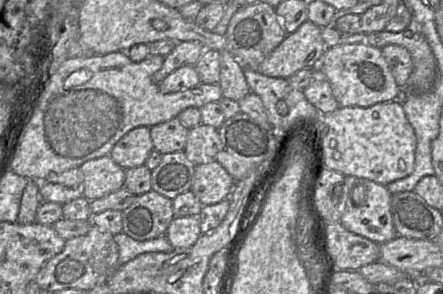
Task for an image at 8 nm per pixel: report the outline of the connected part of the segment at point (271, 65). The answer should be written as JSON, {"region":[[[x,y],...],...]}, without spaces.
{"region":[[[306,20],[296,31],[290,34],[287,33],[281,44],[258,66],[257,72],[269,77],[287,79],[303,68],[318,68],[326,48],[326,44],[322,38],[322,27],[310,20]]]}

